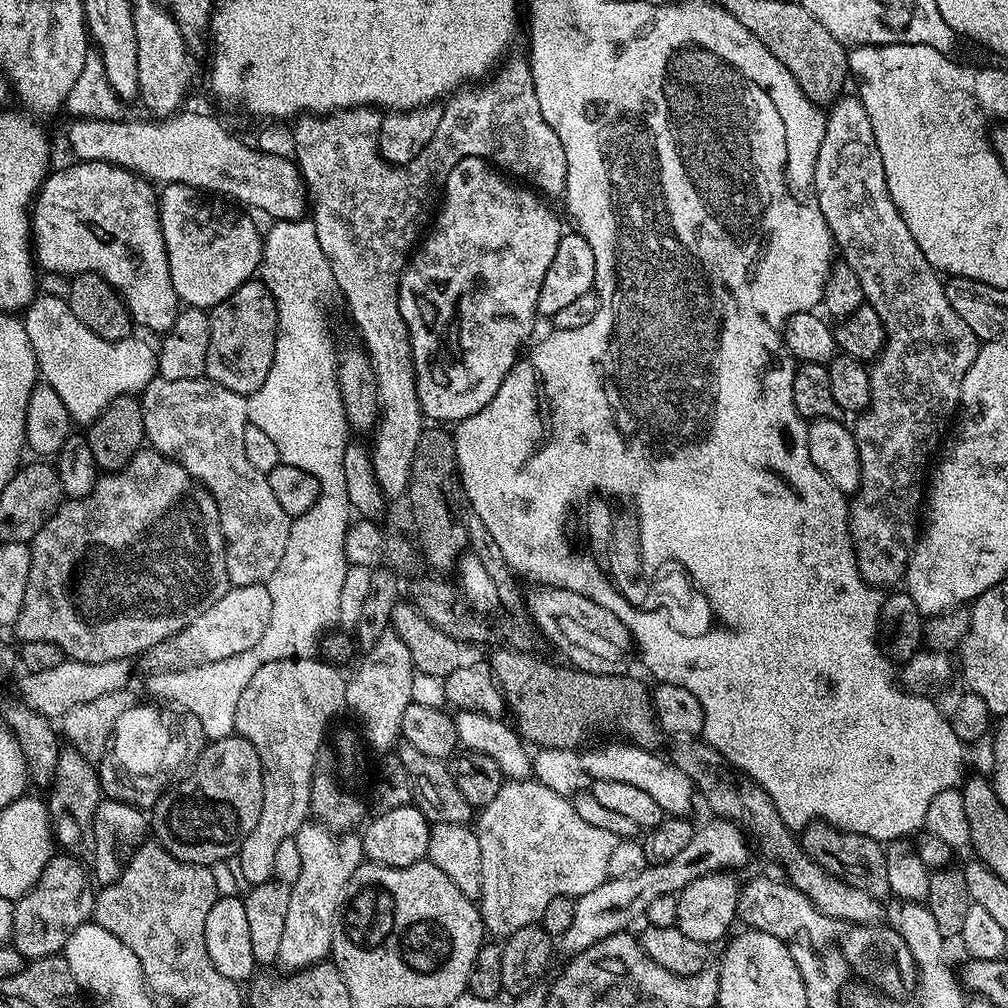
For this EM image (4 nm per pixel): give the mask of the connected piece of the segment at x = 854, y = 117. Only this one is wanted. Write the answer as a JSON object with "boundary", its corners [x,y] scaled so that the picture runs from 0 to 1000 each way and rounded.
{"boundary":[[[834,94],[820,108],[806,184],[812,196],[813,213],[819,216],[828,245],[837,249],[834,250],[835,257],[843,264],[843,268],[847,268],[847,272],[851,272],[858,299],[871,312],[871,315],[875,315],[879,330],[877,346],[861,365],[863,399],[848,414],[853,481],[841,501],[841,529],[857,578],[881,585],[889,581],[884,579],[892,575],[894,578],[898,574],[905,545],[909,543],[911,535],[909,507],[915,504],[913,475],[916,472],[918,475],[922,463],[921,448],[928,446],[940,416],[949,412],[954,375],[958,375],[958,367],[962,367],[974,339],[966,327],[962,327],[962,323],[950,315],[938,296],[934,275],[923,264],[923,260],[919,260],[919,252],[911,248],[911,240],[903,236],[903,228],[899,228],[899,220],[895,220],[895,212],[891,212],[883,196],[875,153],[871,153],[871,141],[867,137],[867,125],[863,125],[859,105],[853,100],[852,94],[841,94]]]}

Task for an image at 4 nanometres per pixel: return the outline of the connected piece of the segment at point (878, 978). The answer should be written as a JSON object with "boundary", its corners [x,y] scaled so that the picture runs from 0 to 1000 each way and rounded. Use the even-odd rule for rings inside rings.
{"boundary":[[[750,869],[747,873],[737,874],[730,891],[730,908],[735,918],[751,925],[768,927],[768,931],[779,935],[790,935],[793,929],[799,929],[806,938],[825,938],[836,946],[842,961],[855,968],[864,979],[879,988],[897,990],[900,984],[908,985],[911,980],[909,954],[903,938],[893,930],[893,926],[884,919],[871,917],[841,917],[836,913],[815,907],[788,878],[777,872],[765,873],[762,869]]]}

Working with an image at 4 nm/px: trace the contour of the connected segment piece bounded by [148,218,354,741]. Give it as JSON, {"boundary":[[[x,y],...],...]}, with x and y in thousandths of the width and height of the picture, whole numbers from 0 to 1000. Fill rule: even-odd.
{"boundary":[[[309,217],[276,218],[269,224],[271,226],[260,234],[262,253],[258,255],[256,274],[274,298],[274,342],[272,359],[268,363],[268,371],[264,371],[264,379],[260,379],[257,387],[245,394],[246,420],[256,423],[256,427],[261,427],[272,438],[281,459],[296,462],[296,466],[304,466],[304,470],[312,473],[317,489],[312,502],[301,505],[291,515],[280,558],[276,558],[276,565],[272,565],[272,569],[264,576],[270,598],[268,617],[264,621],[264,629],[256,633],[254,640],[240,649],[232,649],[216,657],[194,659],[178,665],[157,665],[147,675],[148,688],[155,694],[164,694],[167,697],[164,699],[172,703],[196,712],[207,735],[219,734],[233,727],[236,692],[240,692],[240,685],[248,681],[248,673],[252,673],[252,669],[256,669],[264,657],[310,653],[318,646],[319,632],[335,616],[339,577],[347,562],[341,539],[351,505],[343,490],[343,470],[339,467],[339,450],[347,436],[347,426],[333,374],[335,345],[329,342],[329,329],[325,326],[325,313],[321,311],[325,285],[328,287],[331,282],[329,269],[323,252],[319,252],[319,244],[315,244],[315,232]]]}

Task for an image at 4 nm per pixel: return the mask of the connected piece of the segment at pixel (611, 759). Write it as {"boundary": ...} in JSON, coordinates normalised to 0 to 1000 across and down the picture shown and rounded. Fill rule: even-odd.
{"boundary":[[[599,736],[596,742],[584,741],[584,746],[574,747],[576,764],[584,775],[604,774],[605,776],[622,776],[640,788],[645,788],[653,800],[663,810],[679,810],[687,802],[688,779],[674,760],[666,753],[657,754],[651,746],[642,746],[631,738],[622,736]]]}

